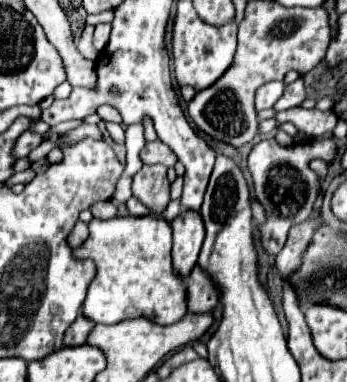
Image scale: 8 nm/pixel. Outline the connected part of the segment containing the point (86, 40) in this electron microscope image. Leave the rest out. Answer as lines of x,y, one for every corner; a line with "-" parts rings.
86,26
86,28
84,28
82,38
80,38
80,42
78,42
78,50
80,50
86,58
96,60
96,58
98,58
98,52
96,52
96,48
92,46
92,32
94,32
94,26

